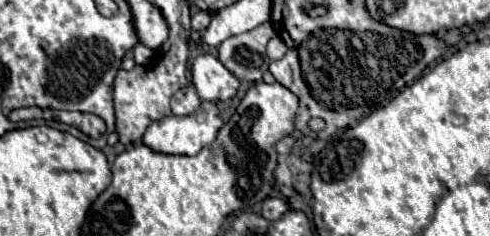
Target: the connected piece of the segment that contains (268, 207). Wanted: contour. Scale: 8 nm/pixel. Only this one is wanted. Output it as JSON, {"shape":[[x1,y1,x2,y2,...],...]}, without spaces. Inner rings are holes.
{"shape":[[267,198,263,200,263,208,261,208,261,216,267,220,279,220,285,212,289,210,289,204,281,198]]}

